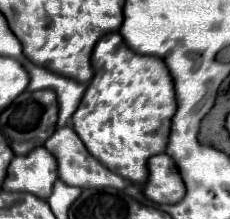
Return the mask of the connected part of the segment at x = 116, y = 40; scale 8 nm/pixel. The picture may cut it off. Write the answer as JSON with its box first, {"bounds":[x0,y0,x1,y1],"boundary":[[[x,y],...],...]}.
{"bounds":[72,32,176,184],"boundary":[[[108,32],[98,40],[98,44],[94,46],[94,54],[92,54],[92,68],[94,68],[94,78],[90,80],[86,94],[84,94],[78,110],[72,116],[72,128],[84,142],[86,150],[98,162],[102,162],[108,170],[112,170],[132,182],[144,184],[148,178],[146,162],[150,156],[166,150],[170,122],[176,112],[174,82],[170,78],[170,72],[168,72],[166,64],[162,62],[162,58],[134,54],[124,44],[124,40],[118,32]]]}

